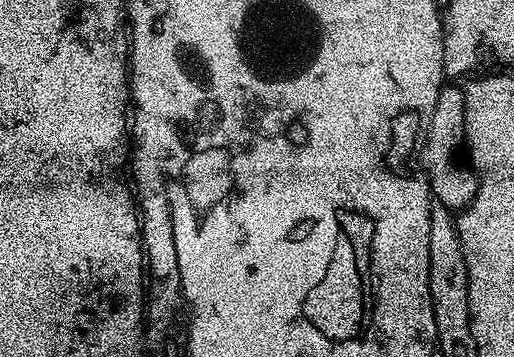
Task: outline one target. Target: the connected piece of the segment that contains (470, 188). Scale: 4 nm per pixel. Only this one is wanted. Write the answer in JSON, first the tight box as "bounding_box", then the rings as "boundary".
{"bounding_box":[419,84,478,211],"boundary":[[[443,84],[440,95],[436,99],[432,121],[424,133],[425,137],[419,150],[419,159],[427,174],[433,198],[451,211],[465,210],[478,192],[477,175],[467,164],[460,165],[456,161],[458,151],[460,155],[465,142],[465,133],[463,93],[454,84]]]}

